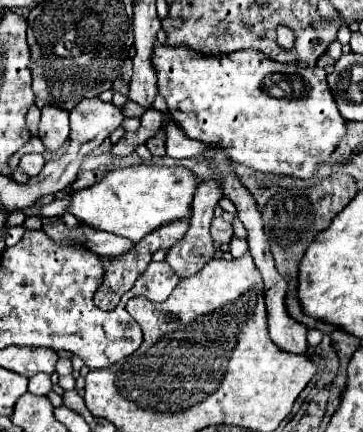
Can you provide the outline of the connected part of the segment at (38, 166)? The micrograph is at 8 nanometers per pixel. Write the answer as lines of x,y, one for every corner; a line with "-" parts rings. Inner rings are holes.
35,153
23,155
21,161
19,161
19,169
23,169
27,175
37,175
37,173
41,173
43,165
45,165
43,155
35,155

